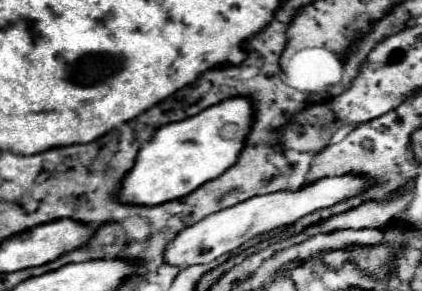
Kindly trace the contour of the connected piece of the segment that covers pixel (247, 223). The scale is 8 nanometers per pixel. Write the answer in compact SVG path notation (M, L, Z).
M346 174L346 176L334 176L334 178L322 178L316 180L314 184L302 186L294 192L274 192L274 194L266 194L266 196L254 196L250 200L244 200L236 206L230 206L226 210L214 212L206 218L202 218L200 222L184 228L182 232L178 232L166 246L164 250L164 262L172 264L172 266L192 266L192 264L208 264L216 258L220 258L222 254L234 252L236 248L240 248L246 240L262 234L262 232L270 232L274 228L280 226L288 226L292 222L296 222L298 218L332 206L348 196L358 194L360 190L366 188L366 178L356 176L356 174Z

